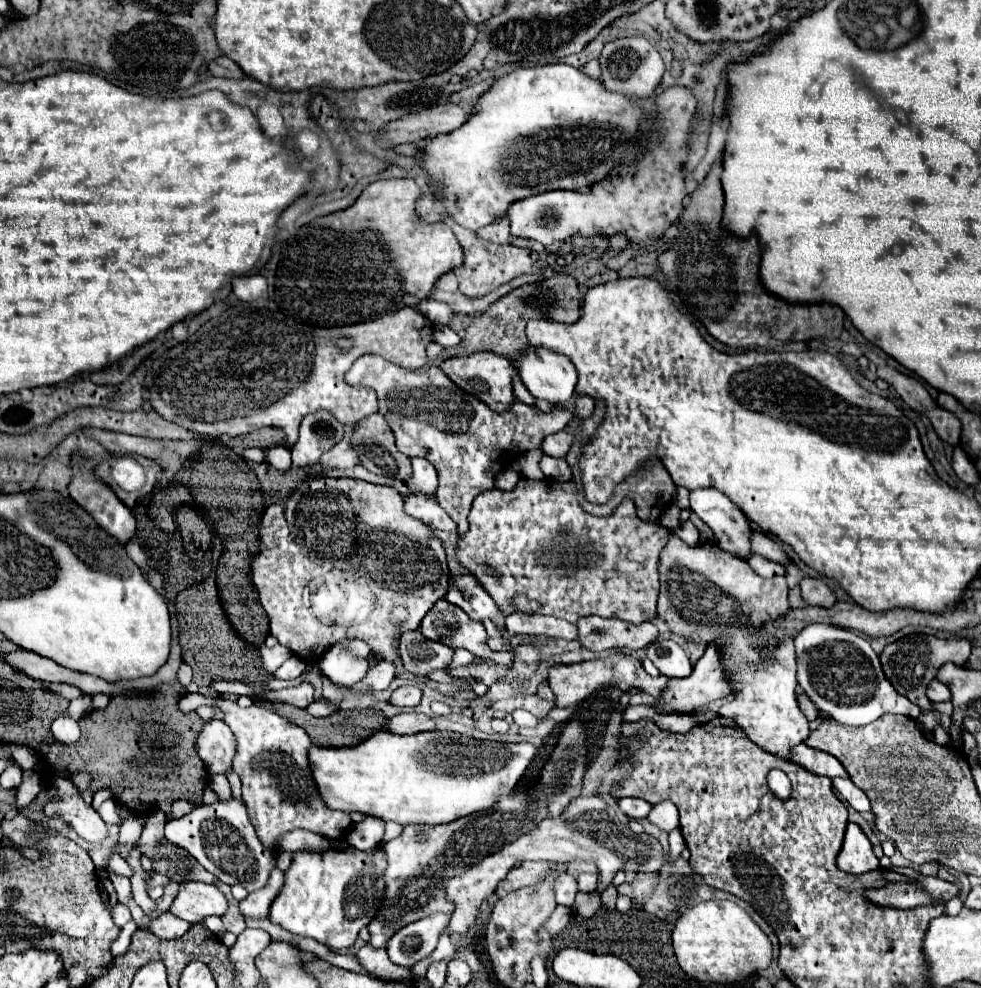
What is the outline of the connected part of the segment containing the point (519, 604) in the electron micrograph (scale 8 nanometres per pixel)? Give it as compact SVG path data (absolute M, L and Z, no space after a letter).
M517 596L515 598L515 612L519 612L519 614L537 614L537 610L539 610L539 604L537 602L533 602L533 600L529 600L529 598L525 598L525 596Z

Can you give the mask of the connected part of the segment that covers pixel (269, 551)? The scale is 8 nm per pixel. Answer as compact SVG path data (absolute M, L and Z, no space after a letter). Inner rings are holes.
M311 478L309 482L303 482L291 500L287 502L279 502L279 504L271 504L267 506L261 524L259 524L259 554L251 560L251 574L253 574L253 582L259 590L259 598L261 604L271 620L271 634L279 640L279 644L291 648L295 654L299 654L305 660L315 662L319 656L323 656L323 652L337 644L343 638L361 638L365 640L373 652L379 652L387 662L393 662L397 670L403 668L401 660L399 660L399 650L395 646L395 642L399 640L401 632L407 630L417 630L423 616L433 608L433 604L441 598L445 598L447 588L449 588L449 568L447 568L447 560L445 560L445 550L443 550L443 542L439 540L439 536L435 536L431 532L429 526L425 526L423 522L411 518L409 514L405 514L403 510L403 498L401 494L391 488L391 486L377 486L377 484L369 484L365 480L351 480L351 478ZM395 606L405 606L409 616L403 624L395 626L389 622L389 614Z

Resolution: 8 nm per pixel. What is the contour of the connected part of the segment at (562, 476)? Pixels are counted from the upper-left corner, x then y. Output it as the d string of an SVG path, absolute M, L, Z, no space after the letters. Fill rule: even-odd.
M543 454L539 466L546 478L559 480L559 482L569 482L571 480L571 470L569 470L565 458L549 458L549 456ZM551 462L553 462L553 466L551 466Z

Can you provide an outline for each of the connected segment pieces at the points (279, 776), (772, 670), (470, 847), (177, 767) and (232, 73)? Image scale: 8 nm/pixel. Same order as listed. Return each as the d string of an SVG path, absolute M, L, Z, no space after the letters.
M219 698L219 708L225 714L223 722L231 728L237 740L233 770L241 778L243 802L259 840L273 850L275 840L295 828L305 828L327 838L343 838L347 828L351 828L351 818L347 812L331 810L323 804L311 778L307 760L311 738L307 732L259 704L239 708L237 702Z
M671 536L669 544L661 550L659 580L661 580L661 592L659 592L657 614L669 624L671 632L685 638L703 640L705 644L719 642L719 650L723 652L723 666L731 678L731 684L735 686L735 700L723 704L719 708L719 716L731 718L747 734L747 738L755 742L759 748L763 748L765 752L787 758L791 754L791 748L801 744L809 736L809 720L799 710L795 698L795 688L797 688L795 648L793 648L793 640L787 640L771 650L771 646L769 648L761 646L757 634L759 624L767 620L777 620L789 610L785 576L761 578L751 570L751 566L745 560L739 560L723 552L717 544L699 544L691 548L685 542L681 542L677 536Z
M579 720L567 722L567 726L563 728L557 740L555 750L551 752L547 764L539 774L533 792L505 794L503 798L499 798L495 806L491 806L491 810L469 814L457 818L455 822L437 824L437 826L409 824L403 828L401 836L385 842L383 850L389 862L385 872L387 894L383 906L379 908L379 914L369 924L369 932L371 932L369 944L373 948L383 948L385 942L405 924L427 918L435 912L449 914L453 906L445 900L445 892L441 886L445 878L469 870L473 864L481 862L487 854L501 850L507 842L513 842L521 834L533 830L541 820L559 816L565 810L565 806L581 794L583 774L587 766L585 738L587 738L587 730Z
M161 684L149 688L149 696L141 696L139 692L135 692L135 694L123 694L123 698L111 698L107 708L93 710L79 720L81 738L75 744L55 746L55 742L51 742L53 746L51 752L43 756L45 774L49 772L49 780L51 780L53 776L71 778L77 772L87 770L93 774L93 792L107 786L113 792L113 798L119 804L129 806L135 814L147 814L155 808L155 804L161 812L169 814L171 804L181 798L199 806L203 790L207 786L207 772L199 754L195 754L195 738L203 728L203 720L195 712L191 714L181 712L177 708L177 700L179 700L177 694L181 694L179 684Z
M219 56L217 60L213 60L209 64L209 72L215 74L215 76L221 76L221 78L239 78L239 80L245 78L243 70L227 56Z

